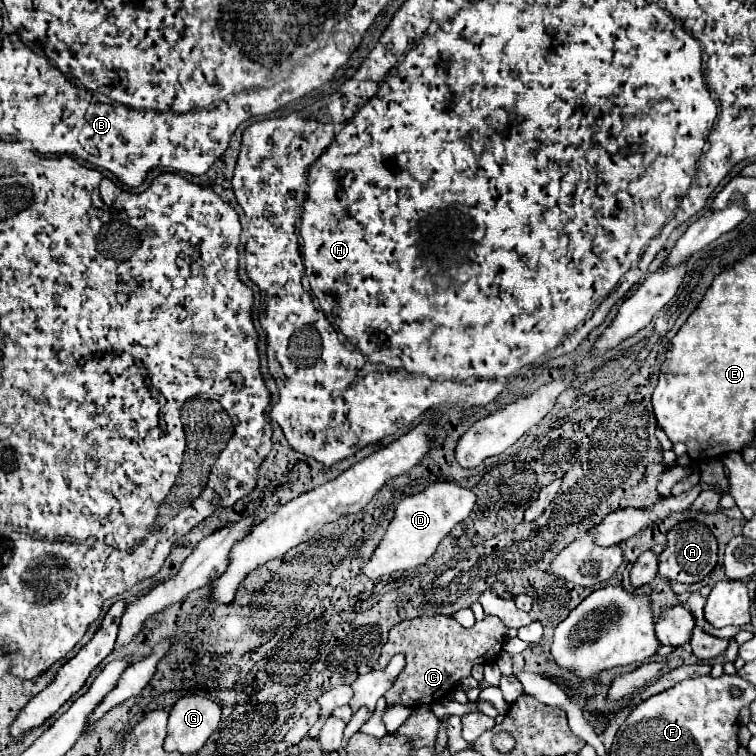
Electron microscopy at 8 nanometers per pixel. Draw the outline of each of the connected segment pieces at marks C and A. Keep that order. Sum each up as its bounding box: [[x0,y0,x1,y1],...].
[[379,616,509,706],[659,520,717,584]]

